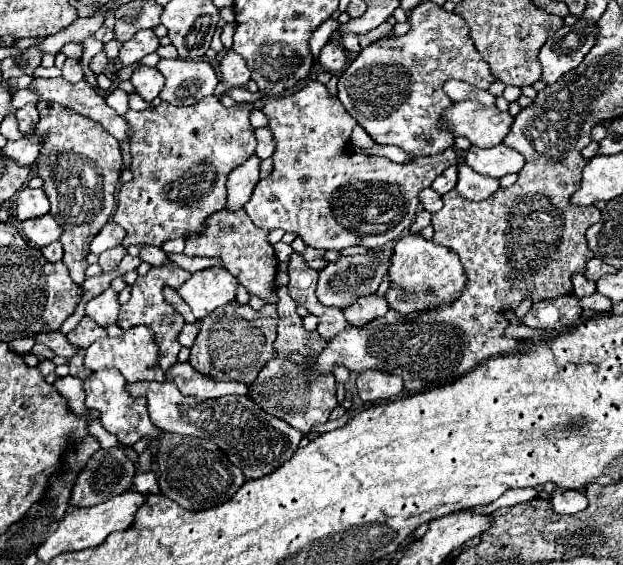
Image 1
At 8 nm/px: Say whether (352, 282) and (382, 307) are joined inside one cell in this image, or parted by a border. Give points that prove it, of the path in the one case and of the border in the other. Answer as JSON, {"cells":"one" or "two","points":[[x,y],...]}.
{"cells":"two","points":[[342,310],[345,310],[345,307],[350,307],[351,305],[353,305],[353,303],[356,303],[357,299],[365,298],[366,296],[375,294]]}

